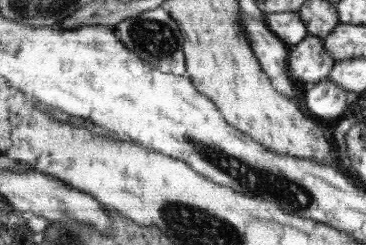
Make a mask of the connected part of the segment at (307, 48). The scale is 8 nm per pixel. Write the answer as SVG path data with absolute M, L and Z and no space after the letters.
M308 36L290 48L291 82L302 81L310 86L330 77L336 60L325 51L325 38Z

